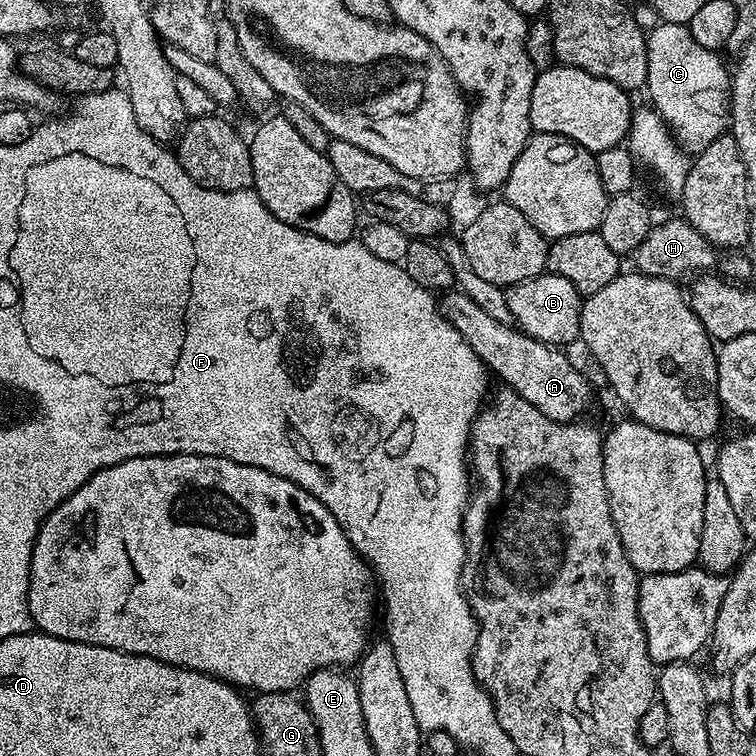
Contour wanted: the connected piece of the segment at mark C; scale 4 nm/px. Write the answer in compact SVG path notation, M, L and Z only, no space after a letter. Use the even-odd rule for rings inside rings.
M657 23L653 32L647 33L648 42L648 82L646 93L650 104L656 109L661 119L665 121L673 139L682 147L684 152L695 154L706 150L714 138L725 135L730 124L730 72L724 69L720 61L719 51L711 52L706 46L698 46L683 24Z

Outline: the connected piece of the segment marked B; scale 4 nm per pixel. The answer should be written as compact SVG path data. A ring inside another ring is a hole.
M545 274L526 282L518 282L507 289L510 314L516 319L515 327L544 344L567 346L580 339L580 291L561 276Z

